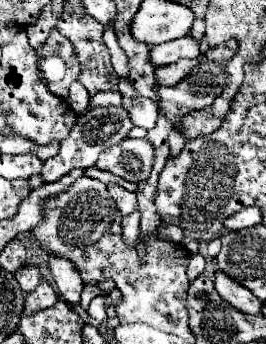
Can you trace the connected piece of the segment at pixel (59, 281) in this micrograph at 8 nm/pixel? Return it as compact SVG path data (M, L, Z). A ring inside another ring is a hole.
M52 254L50 256L50 272L54 276L54 282L56 282L58 292L62 294L62 298L70 304L78 304L84 284L82 284L80 272L74 266L74 262Z

